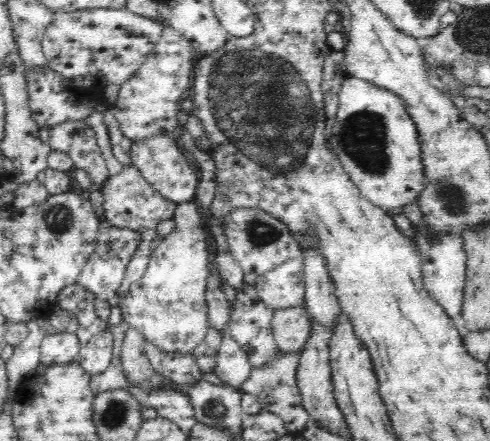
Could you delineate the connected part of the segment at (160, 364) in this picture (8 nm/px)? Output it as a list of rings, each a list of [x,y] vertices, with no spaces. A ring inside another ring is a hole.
[[[145,341],[144,348],[154,371],[166,380],[181,385],[194,384],[202,379],[203,374],[194,360],[193,353],[165,353],[148,341]]]

